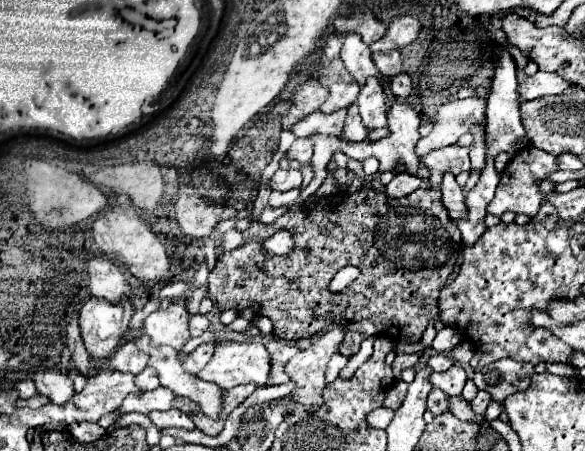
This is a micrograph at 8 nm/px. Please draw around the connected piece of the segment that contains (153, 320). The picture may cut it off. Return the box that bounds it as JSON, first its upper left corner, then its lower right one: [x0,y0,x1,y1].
[144,304,190,350]

